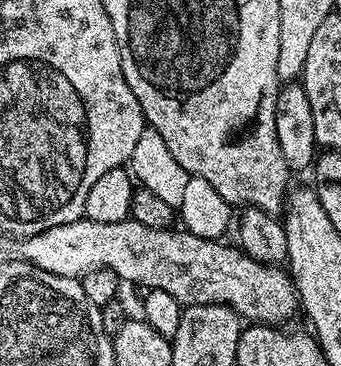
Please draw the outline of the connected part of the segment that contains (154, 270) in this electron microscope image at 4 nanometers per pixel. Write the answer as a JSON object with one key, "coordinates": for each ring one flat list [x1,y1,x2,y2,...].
{"coordinates":[[81,218,70,222,69,224,59,224,46,232,39,232,36,236,29,236,23,241,24,252,22,252,23,259,36,264,39,268,50,270,51,273,58,274,59,276,75,276,80,278,84,273,92,269,109,269,119,277,121,281,133,280,136,284,145,284,148,290,155,290,157,293,172,296,174,299,179,300,181,305,187,306,189,304,223,304,232,309,237,316,243,318,248,322,259,322,269,326,279,325,279,320,288,320,295,314,296,308,298,312,298,297,296,294,295,283,287,271,283,267,277,266,275,263,264,263,261,260,255,260,246,255,245,252,240,251,239,247,232,246,227,248,226,245,220,244,219,239,209,238,207,236,195,236,193,232,187,230,169,230,163,228,162,230,154,230,150,226,142,226,142,222,133,220,131,218,123,220,122,222,94,222,87,218]]}

